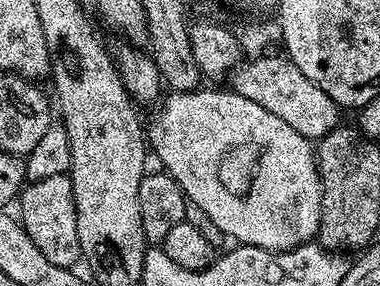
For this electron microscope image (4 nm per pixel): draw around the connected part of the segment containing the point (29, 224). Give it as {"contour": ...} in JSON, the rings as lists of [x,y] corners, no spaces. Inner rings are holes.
{"contour":[[[69,174],[27,182],[20,192],[21,203],[20,222],[28,237],[32,237],[36,249],[40,249],[52,265],[73,268],[74,262],[82,259],[82,250],[76,233],[76,205]]]}

